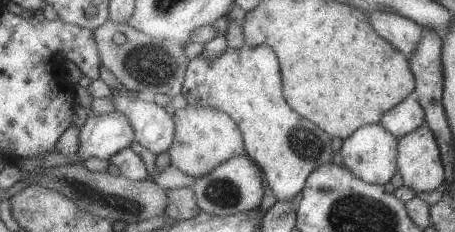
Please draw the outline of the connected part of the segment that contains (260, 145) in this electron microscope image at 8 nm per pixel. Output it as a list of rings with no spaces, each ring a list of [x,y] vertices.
[[[266,44],[254,47],[244,45],[242,48],[227,46],[226,50],[214,60],[206,60],[202,54],[196,55],[187,62],[181,95],[188,105],[221,110],[236,123],[241,132],[245,154],[264,173],[264,178],[266,178],[276,201],[288,202],[288,200],[297,199],[308,174],[316,170],[318,166],[336,160],[336,156],[330,149],[331,136],[314,123],[302,118],[286,104],[282,92],[282,79],[280,78],[277,57],[272,52],[272,48],[266,46]]]

